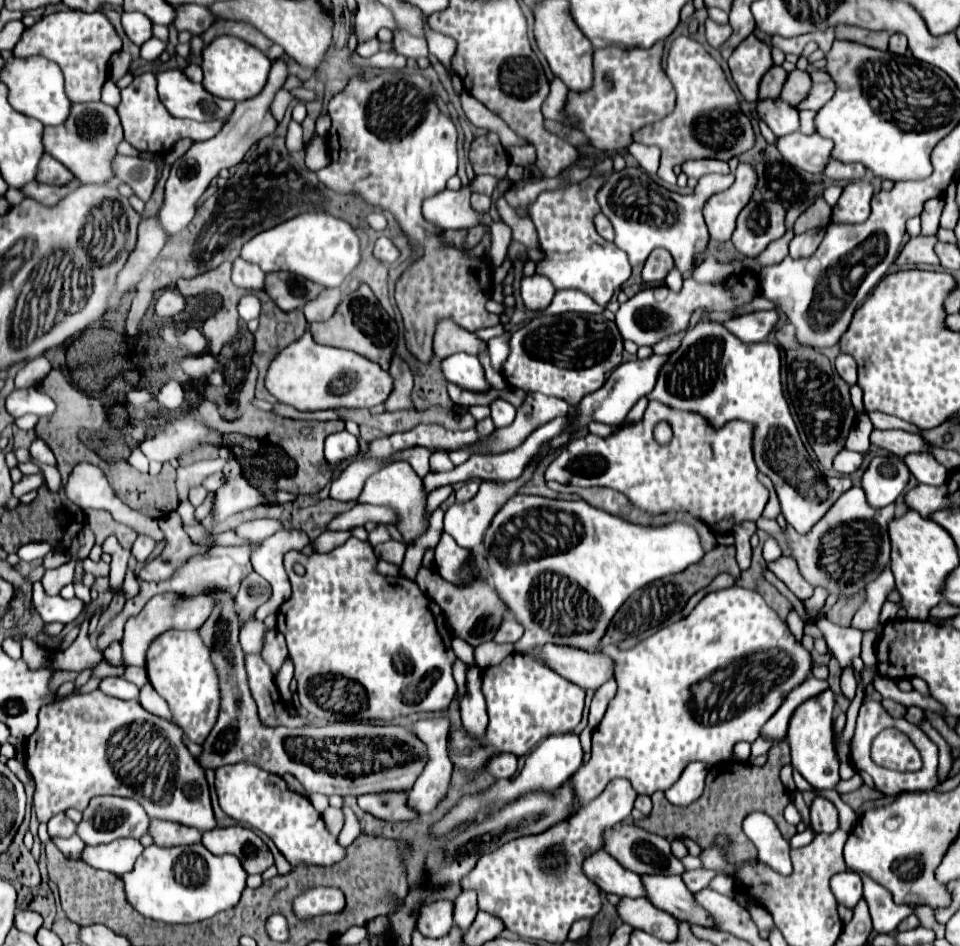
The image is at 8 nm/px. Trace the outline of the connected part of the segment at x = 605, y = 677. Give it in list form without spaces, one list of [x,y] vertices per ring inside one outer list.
[[[544,644],[542,648],[530,650],[530,654],[540,656],[548,666],[582,688],[596,690],[614,676],[614,660],[600,650],[588,652],[574,646]]]

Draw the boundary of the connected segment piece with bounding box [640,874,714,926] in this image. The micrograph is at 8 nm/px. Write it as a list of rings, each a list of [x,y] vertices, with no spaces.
[[[644,874],[640,876],[646,898],[660,910],[666,910],[678,920],[688,920],[690,924],[714,926],[712,918],[696,908],[692,892],[686,888],[680,876],[662,876],[662,874]]]

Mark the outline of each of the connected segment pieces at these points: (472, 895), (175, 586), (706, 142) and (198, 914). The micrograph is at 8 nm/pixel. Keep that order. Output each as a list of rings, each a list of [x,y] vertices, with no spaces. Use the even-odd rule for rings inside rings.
[[[460,890],[458,898],[454,900],[454,924],[462,930],[468,930],[468,926],[474,922],[478,912],[476,904],[476,892],[474,890]]]
[[[250,544],[250,546],[214,546],[208,554],[190,558],[188,564],[182,566],[182,568],[180,568],[170,580],[166,580],[166,582],[142,582],[142,580],[138,578],[140,592],[138,592],[134,598],[126,600],[126,606],[124,606],[122,614],[116,616],[116,618],[104,628],[104,632],[102,632],[100,640],[98,640],[100,648],[104,650],[112,640],[118,640],[118,642],[120,642],[122,632],[124,632],[124,622],[126,622],[130,616],[138,614],[138,612],[144,608],[144,604],[148,602],[148,598],[152,598],[152,596],[156,596],[156,594],[164,594],[164,592],[180,592],[180,594],[188,594],[188,596],[190,596],[190,594],[206,594],[206,592],[212,590],[212,588],[228,590],[228,592],[236,594],[236,590],[240,588],[240,582],[244,580],[244,576],[252,572],[252,564],[250,564],[252,548],[254,548],[252,544]]]
[[[691,36],[677,37],[668,54],[666,74],[678,94],[674,112],[660,122],[648,124],[634,132],[636,142],[658,146],[662,150],[658,170],[662,180],[674,184],[672,168],[690,158],[718,158],[728,162],[732,156],[738,156],[754,146],[754,132],[748,116],[742,114],[738,98],[728,86],[722,68],[702,44],[692,40]]]
[[[200,842],[192,846],[148,846],[134,868],[122,874],[126,900],[146,918],[166,924],[190,924],[234,908],[246,888],[246,872],[234,854],[216,856]],[[190,850],[190,854],[186,852]]]

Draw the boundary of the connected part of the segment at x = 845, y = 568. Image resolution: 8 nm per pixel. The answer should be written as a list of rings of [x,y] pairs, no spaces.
[[[852,486],[806,534],[798,534],[790,524],[786,524],[786,528],[780,528],[776,520],[768,518],[760,518],[756,524],[780,544],[782,556],[792,556],[796,560],[802,578],[810,586],[822,586],[828,590],[828,594],[836,594],[838,598],[850,598],[888,566],[888,522],[892,518],[894,504],[884,508],[872,508],[864,498],[864,490],[860,486]]]

